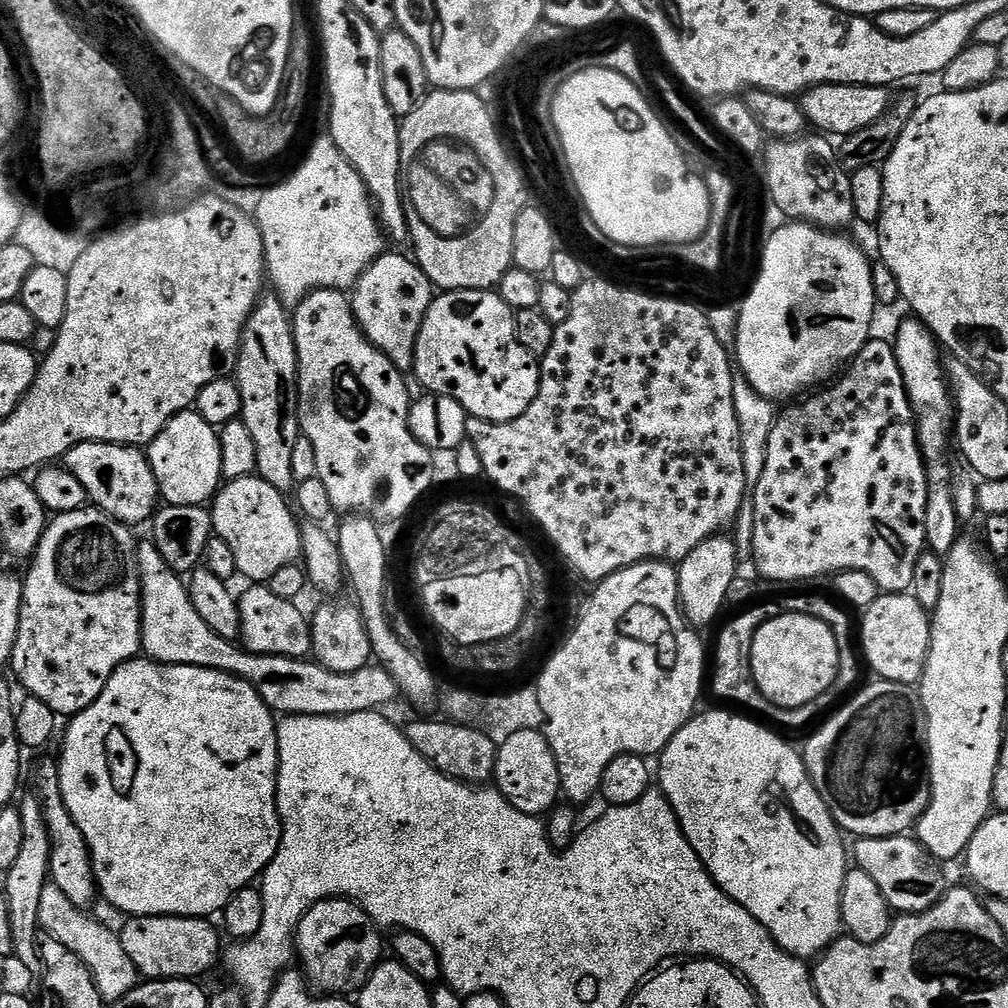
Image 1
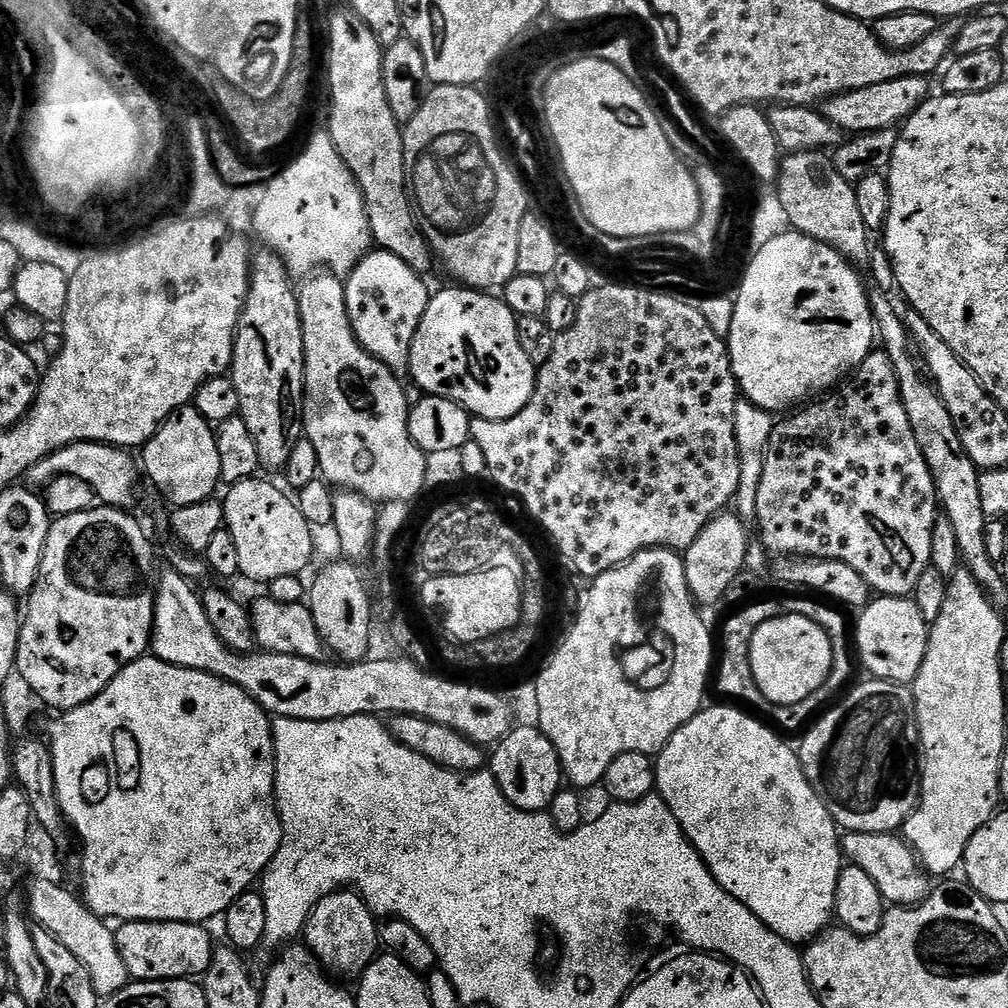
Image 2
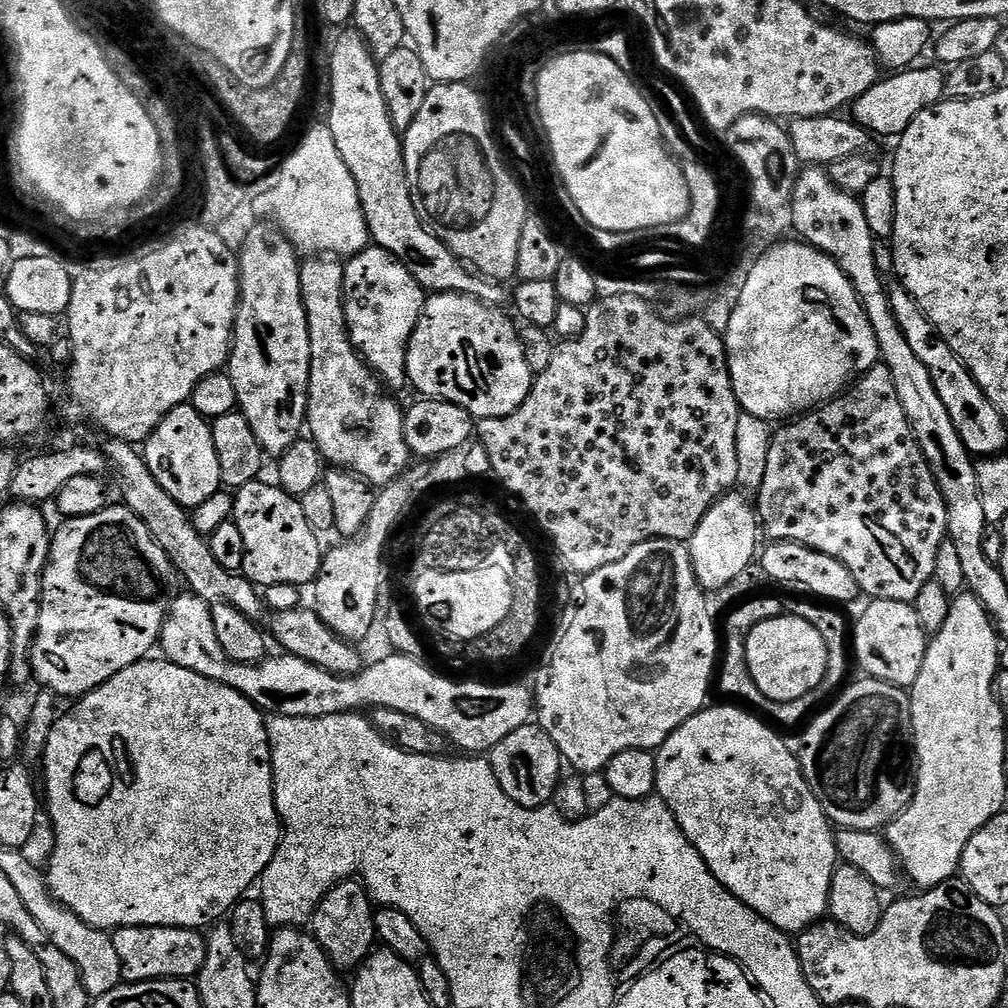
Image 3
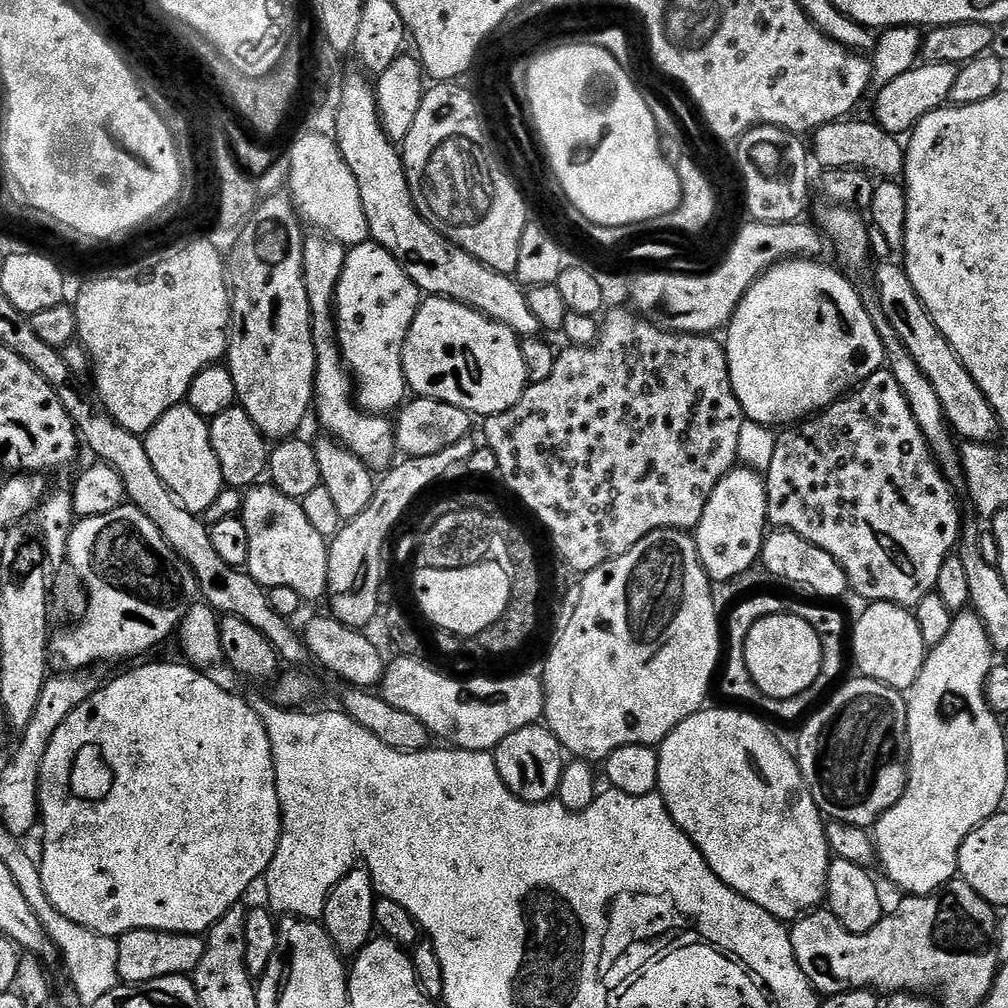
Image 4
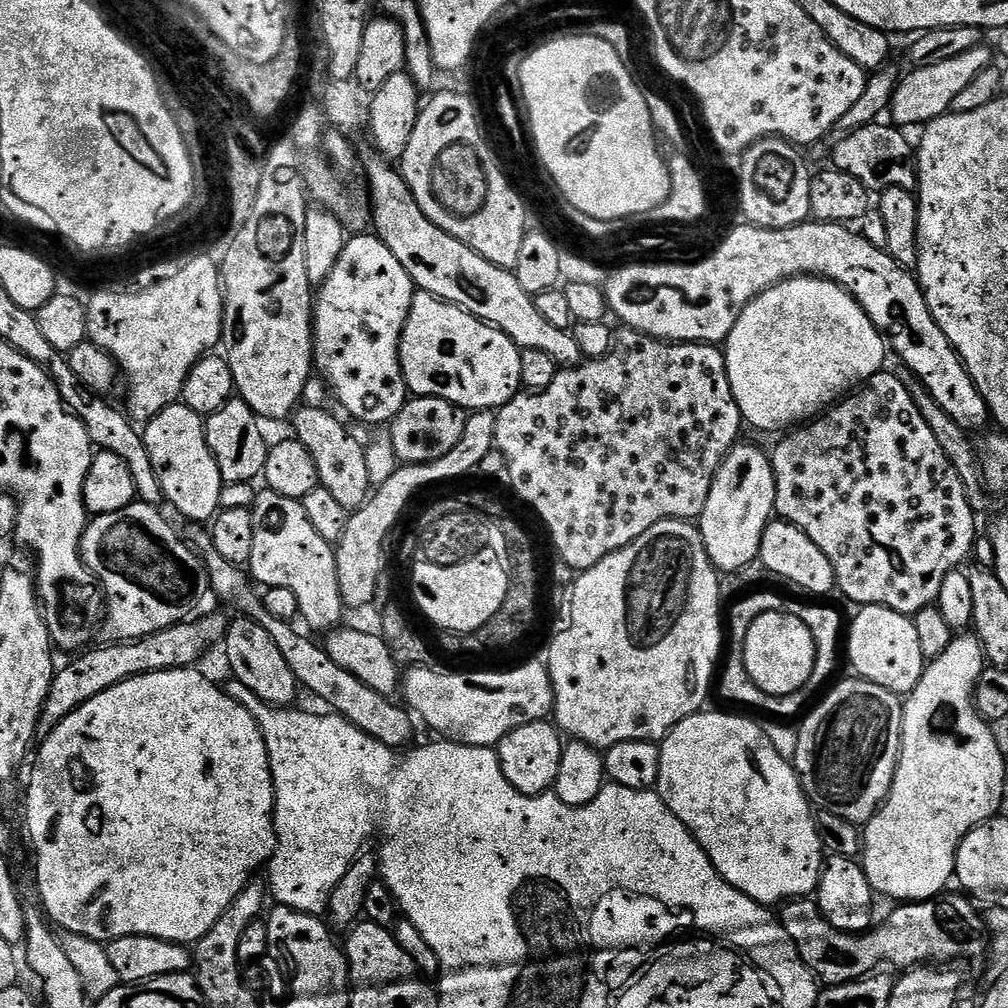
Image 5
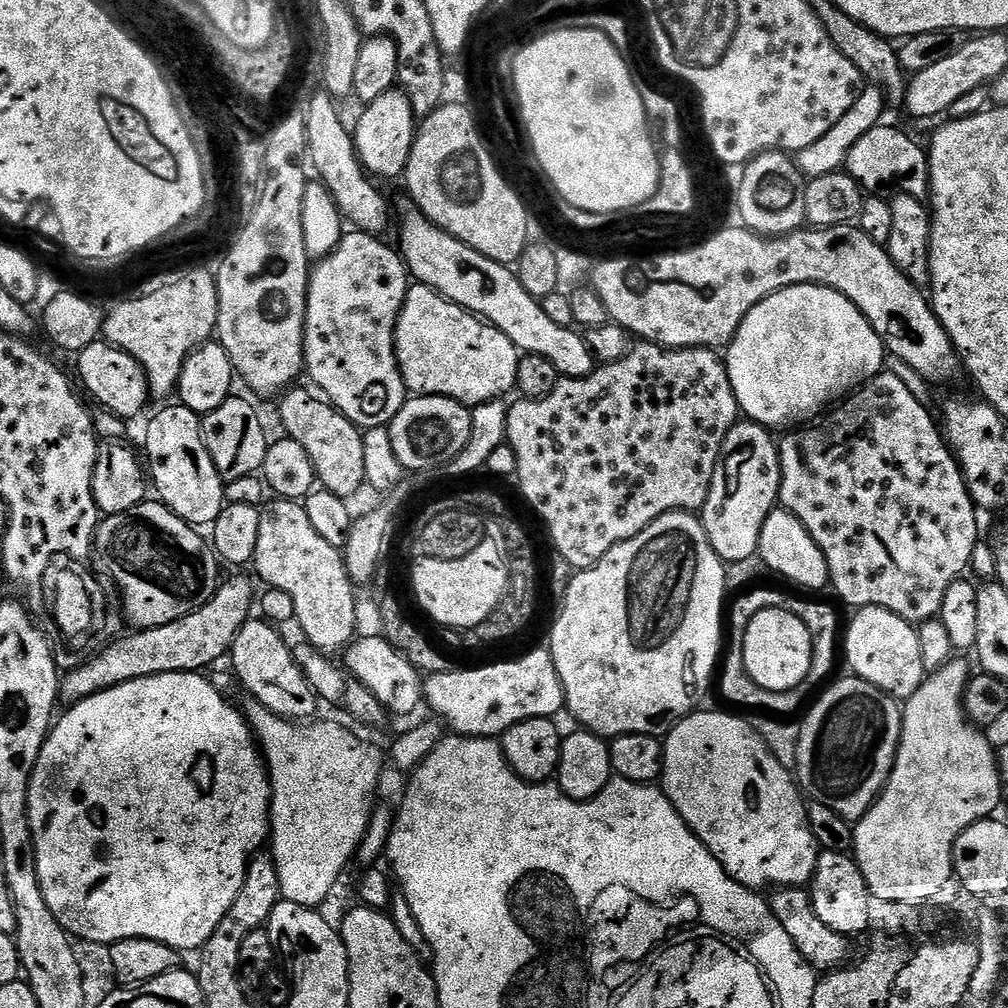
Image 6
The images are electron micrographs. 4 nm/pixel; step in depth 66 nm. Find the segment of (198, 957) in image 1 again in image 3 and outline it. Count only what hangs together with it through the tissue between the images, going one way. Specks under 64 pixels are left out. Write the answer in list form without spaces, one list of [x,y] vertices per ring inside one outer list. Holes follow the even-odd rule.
[[[118,928],[111,933],[111,938],[118,952],[122,977],[129,984],[147,980],[188,980],[199,976],[206,962],[208,942],[205,933],[195,928]]]

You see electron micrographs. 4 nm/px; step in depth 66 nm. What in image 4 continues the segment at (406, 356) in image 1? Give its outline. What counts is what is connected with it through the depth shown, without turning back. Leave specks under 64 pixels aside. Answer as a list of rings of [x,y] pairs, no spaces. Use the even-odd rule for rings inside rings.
[[[365,242],[348,248],[348,257],[336,287],[336,343],[340,345],[340,354],[354,381],[354,399],[365,412],[392,414],[405,403],[404,395],[409,395],[410,389],[404,373],[404,343],[421,303],[420,287],[412,281],[410,274],[406,274],[404,265],[381,244]]]

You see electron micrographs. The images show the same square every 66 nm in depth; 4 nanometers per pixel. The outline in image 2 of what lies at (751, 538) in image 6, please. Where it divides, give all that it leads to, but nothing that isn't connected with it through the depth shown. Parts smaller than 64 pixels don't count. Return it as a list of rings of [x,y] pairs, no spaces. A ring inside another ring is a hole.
[[[735,514],[715,516],[698,538],[683,553],[686,582],[693,600],[697,605],[720,604],[726,594],[726,588],[734,581],[739,572],[745,571],[744,559],[748,556],[749,529]],[[729,515],[729,516],[728,516]]]

